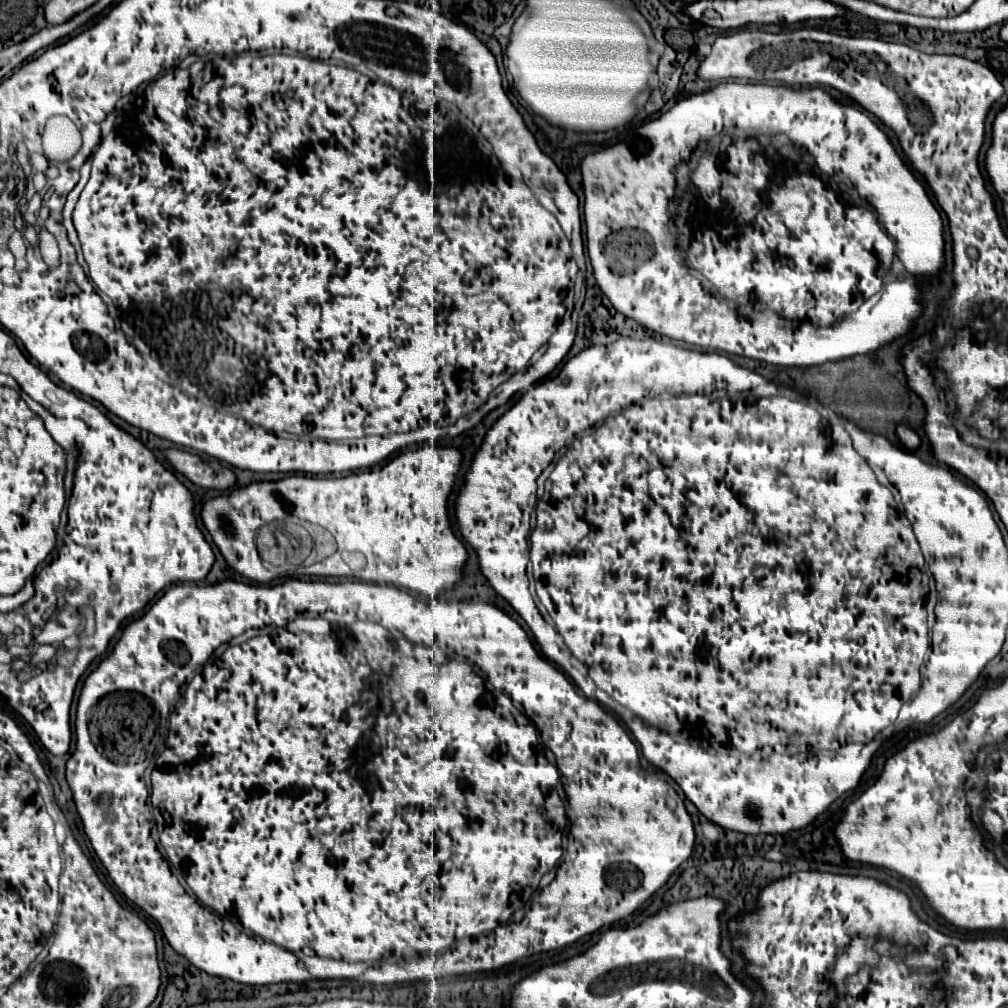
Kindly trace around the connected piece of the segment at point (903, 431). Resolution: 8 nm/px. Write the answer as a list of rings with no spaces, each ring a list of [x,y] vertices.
[[[897,426],[895,434],[897,434],[899,442],[903,444],[903,448],[905,448],[905,450],[909,450],[909,452],[917,450],[917,448],[919,448],[919,444],[921,444],[921,438],[917,436],[917,432],[915,432],[915,430],[911,430],[911,428],[907,428],[907,426]]]

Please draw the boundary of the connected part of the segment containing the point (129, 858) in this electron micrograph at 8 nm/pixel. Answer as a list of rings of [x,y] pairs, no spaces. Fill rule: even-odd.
[[[225,580],[225,582],[219,582],[219,584],[213,584],[213,586],[195,586],[195,584],[181,584],[181,583],[177,583],[177,584],[173,584],[173,585],[172,585],[172,586],[170,586],[170,587],[169,587],[169,590],[167,590],[167,592],[165,592],[165,594],[163,594],[163,596],[161,596],[161,598],[159,598],[159,600],[157,600],[157,602],[155,602],[155,604],[153,604],[153,606],[151,606],[151,608],[149,608],[149,612],[147,612],[147,614],[145,614],[145,616],[141,616],[141,618],[139,618],[139,620],[133,620],[133,622],[131,622],[131,624],[129,624],[129,626],[127,626],[127,628],[125,628],[125,630],[123,630],[123,634],[121,634],[121,638],[119,638],[119,642],[117,642],[117,644],[115,644],[115,648],[113,648],[113,652],[111,652],[111,654],[109,654],[109,656],[107,656],[107,658],[105,658],[105,660],[103,660],[103,662],[101,662],[101,664],[99,664],[99,666],[97,666],[97,670],[95,670],[95,672],[93,672],[93,674],[89,674],[89,676],[87,676],[87,680],[85,680],[85,684],[83,684],[83,690],[81,690],[81,696],[79,696],[79,706],[77,706],[77,718],[75,718],[75,734],[77,734],[77,746],[75,746],[75,752],[73,752],[73,756],[71,756],[71,758],[69,758],[69,760],[67,760],[67,782],[69,782],[69,786],[71,786],[71,792],[75,792],[75,796],[73,796],[73,800],[75,800],[75,804],[77,804],[77,812],[79,812],[79,816],[81,816],[81,820],[83,820],[83,826],[85,826],[85,834],[87,834],[87,836],[89,836],[89,840],[91,840],[91,846],[93,846],[93,850],[95,850],[95,854],[97,854],[97,856],[99,856],[99,860],[101,860],[101,862],[103,862],[103,866],[105,866],[105,868],[107,868],[107,872],[109,872],[109,876],[111,876],[111,880],[113,880],[113,882],[115,882],[115,884],[117,884],[117,888],[119,888],[119,890],[121,890],[121,892],[123,892],[123,894],[125,894],[125,896],[127,896],[127,898],[129,898],[129,900],[131,900],[131,902],[135,902],[135,904],[137,904],[137,906],[139,906],[139,908],[143,908],[143,910],[145,910],[145,912],[147,912],[147,914],[149,914],[149,916],[151,916],[151,918],[155,918],[155,920],[157,920],[157,922],[159,922],[159,924],[161,924],[161,928],[163,928],[163,934],[165,934],[165,938],[167,938],[167,942],[169,942],[169,944],[171,944],[171,946],[173,946],[173,948],[175,948],[175,950],[177,950],[177,952],[179,952],[179,954],[181,954],[181,956],[185,956],[185,958],[187,958],[187,960],[189,960],[189,962],[191,962],[191,964],[195,964],[195,966],[197,966],[197,968],[199,968],[199,970],[203,970],[203,972],[207,972],[207,974],[211,974],[211,976],[219,976],[219,978],[229,978],[229,980],[235,980],[235,982],[241,982],[241,984],[251,984],[251,986],[259,986],[259,984],[275,984],[275,982],[305,982],[305,980],[311,980],[311,974],[309,974],[309,970],[307,970],[307,968],[305,968],[305,964],[303,964],[303,962],[301,962],[301,960],[299,960],[299,954],[301,954],[301,952],[303,952],[303,954],[305,954],[305,956],[315,956],[315,954],[317,954],[317,956],[329,956],[329,958],[339,958],[339,960],[347,960],[347,962],[357,962],[357,960],[363,960],[363,962],[369,962],[369,964],[371,964],[371,966],[369,966],[369,968],[367,968],[367,970],[365,970],[365,972],[363,972],[363,974],[361,974],[361,976],[359,976],[359,980],[363,980],[363,982],[371,982],[371,984],[399,984],[399,982],[413,982],[413,980],[425,980],[425,978],[435,978],[435,980],[437,980],[437,978],[443,978],[443,976],[457,976],[457,974],[467,974],[467,972],[479,972],[479,970],[495,970],[495,968],[501,968],[501,966],[505,966],[505,964],[511,964],[511,962],[515,962],[515,960],[519,960],[519,958],[523,958],[523,956],[531,956],[531,954],[535,954],[535,952],[549,952],[549,950],[555,950],[555,948],[561,948],[561,946],[567,946],[567,944],[573,944],[573,942],[575,942],[575,940],[579,940],[579,938],[581,938],[581,936],[585,936],[585,934],[593,934],[593,932],[595,932],[595,930],[602,930],[602,929],[604,929],[604,928],[609,928],[609,927],[611,927],[611,926],[612,926],[612,925],[613,925],[613,924],[616,924],[616,923],[618,923],[618,922],[620,922],[620,921],[621,921],[621,920],[624,920],[624,919],[626,919],[626,918],[627,918],[627,917],[629,917],[629,916],[631,916],[631,915],[632,915],[632,914],[633,914],[633,913],[634,913],[634,912],[635,912],[635,911],[636,911],[636,910],[637,910],[637,909],[639,909],[639,908],[640,908],[640,907],[641,907],[641,906],[642,906],[642,905],[643,905],[643,904],[644,904],[644,903],[645,903],[645,902],[646,902],[646,901],[647,901],[647,900],[648,900],[648,899],[649,899],[649,896],[652,896],[652,895],[653,895],[653,892],[655,892],[655,890],[659,890],[659,888],[661,888],[661,886],[663,886],[663,884],[665,884],[665,882],[667,882],[667,880],[669,880],[669,876],[671,876],[671,874],[673,874],[673,872],[675,872],[675,870],[677,870],[677,866],[679,866],[679,864],[683,864],[683,862],[685,862],[685,860],[687,860],[687,858],[689,858],[689,856],[691,856],[691,852],[693,852],[693,844],[695,844],[695,832],[693,832],[693,822],[691,822],[691,816],[689,816],[689,814],[687,814],[687,810],[685,810],[685,804],[683,804],[683,800],[681,800],[681,798],[679,798],[679,794],[677,794],[677,792],[669,792],[669,784],[665,784],[665,780],[659,780],[659,778],[649,778],[649,780],[647,780],[647,778],[645,778],[645,776],[643,776],[643,772],[641,772],[641,762],[639,762],[639,752],[637,752],[637,748],[635,748],[635,744],[633,744],[633,740],[631,740],[631,738],[629,738],[629,734],[627,734],[627,730],[625,730],[625,728],[623,728],[623,724],[621,724],[621,722],[619,722],[619,720],[617,720],[617,718],[615,718],[615,716],[613,716],[613,714],[611,714],[611,712],[607,712],[607,710],[605,710],[605,708],[603,708],[603,706],[601,706],[601,704],[599,704],[599,702],[595,702],[595,700],[591,700],[591,698],[585,698],[585,696],[583,696],[583,694],[579,694],[579,692],[577,692],[577,690],[575,690],[575,686],[573,686],[573,684],[571,684],[571,682],[569,682],[569,678],[567,678],[567,676],[565,676],[565,674],[563,674],[563,672],[561,672],[561,670],[559,670],[559,668],[557,668],[557,666],[555,666],[555,664],[553,664],[553,662],[549,662],[549,660],[545,660],[545,658],[543,658],[543,656],[541,656],[541,654],[539,654],[539,652],[537,652],[537,650],[535,650],[535,646],[533,646],[533,642],[531,642],[531,640],[529,640],[529,636],[527,636],[527,634],[525,634],[525,630],[523,630],[523,628],[521,628],[521,626],[519,626],[519,624],[517,624],[517,622],[515,622],[515,620],[513,620],[513,618],[509,618],[509,616],[507,616],[507,614],[503,614],[503,612],[501,612],[501,610],[499,610],[499,608],[495,608],[495,606],[491,606],[491,604],[485,604],[485,602],[447,602],[447,600],[429,600],[429,602],[423,602],[423,600],[419,600],[419,598],[415,598],[415,596],[411,596],[411,594],[407,594],[407,592],[405,592],[405,590],[399,590],[399,588],[395,588],[395,586],[387,586],[387,584],[369,584],[369,582],[359,582],[359,580],[349,580],[349,582],[339,582],[339,584],[329,584],[329,582],[305,582],[305,580],[287,580],[287,582],[283,582],[283,584],[277,584],[277,586],[253,586],[253,584],[243,584],[243,582],[233,582],[233,580]],[[327,610],[333,610],[333,612],[335,612],[335,610],[337,610],[337,614],[349,614],[349,616],[351,616],[351,618],[359,618],[359,620],[357,620],[357,622],[355,622],[355,624],[351,624],[351,626],[347,626],[347,628],[335,628],[335,626],[333,626],[333,628],[331,628],[331,624],[329,624],[329,622],[327,622],[327,620],[325,620],[325,618],[321,618],[321,616],[301,616],[301,620],[295,620],[295,618],[299,618],[299,614],[305,614],[305,612],[311,612],[311,614],[325,614],[325,612],[327,612]],[[379,624],[381,624],[381,626],[387,626],[387,628],[395,628],[395,630],[399,630],[399,632],[401,632],[401,634],[403,634],[403,636],[405,636],[405,638],[407,638],[407,640],[405,640],[405,638],[401,638],[401,640],[399,640],[399,638],[395,638],[395,636],[391,636],[391,634],[389,634],[389,632],[387,632],[387,630],[385,630],[385,628],[379,628]],[[277,628],[281,628],[281,636],[289,636],[289,648],[297,648],[297,660],[301,660],[301,664],[305,664],[305,668],[309,668],[309,670],[297,670],[297,676],[303,676],[303,678],[305,678],[305,680],[297,680],[297,676],[295,676],[295,672],[293,672],[293,656],[277,656]],[[245,630],[261,630],[261,634],[259,634],[259,636],[255,636],[255,638],[251,638],[251,640],[247,640],[247,642],[243,642],[243,644],[239,644],[239,646],[229,646],[229,644],[231,644],[231,640],[233,640],[233,638],[235,638],[235,636],[241,636],[241,634],[243,634],[243,632],[245,632]],[[423,644],[445,644],[445,646],[449,646],[449,648],[451,648],[451,650],[453,650],[453,652],[455,652],[455,654],[459,654],[459,656],[461,656],[461,658],[465,658],[465,660],[467,660],[467,662],[469,662],[469,664],[465,664],[465,660],[455,660],[455,658],[449,658],[449,656],[447,656],[447,654],[445,654],[445,652],[441,652],[441,650],[439,650],[439,648],[437,648],[437,646],[423,646]],[[213,652],[219,652],[219,656],[217,656],[217,660],[213,660],[213,661],[211,661],[211,662],[209,662],[209,658],[211,658],[211,656],[213,656]],[[471,664],[473,664],[473,666],[477,666],[477,668],[479,668],[479,670],[481,670],[481,676],[485,676],[485,678],[487,678],[487,680],[489,680],[489,682],[493,682],[493,684],[495,684],[495,682],[497,682],[497,688],[501,688],[501,690],[503,690],[503,692],[507,692],[507,694],[509,694],[509,696],[505,696],[505,694],[503,694],[503,692],[497,692],[497,690],[495,690],[495,688],[493,688],[493,686],[491,686],[491,684],[489,684],[489,682],[487,682],[487,680],[485,680],[485,678],[481,678],[481,676],[479,676],[479,674],[477,674],[477,670],[475,670],[475,668],[473,668],[473,666],[471,666]],[[185,680],[189,680],[189,684],[187,684],[187,690],[185,690],[185,694],[183,694],[183,698],[181,698],[181,700],[177,700],[177,696],[181,696],[181,686],[183,686],[183,684],[185,684]],[[371,686],[373,686],[373,694],[371,694],[371,696],[373,696],[373,698],[375,698],[375,696],[379,696],[379,706],[385,706],[385,712],[387,712],[387,714],[389,714],[389,716],[391,716],[391,718],[389,718],[389,716],[387,716],[387,714],[383,714],[383,716],[381,716],[381,710],[379,710],[379,708],[369,708],[369,706],[365,706],[365,704],[363,704],[363,696],[365,696],[365,694],[367,694],[367,692],[371,692]],[[115,690],[133,690],[133,692],[141,692],[141,694],[145,694],[145,696],[149,696],[149,698],[151,698],[151,700],[153,700],[153,702],[155,702],[155,704],[157,704],[157,710],[159,710],[159,713],[160,713],[160,714],[161,714],[161,717],[162,717],[162,718],[168,718],[168,716],[169,716],[169,715],[170,715],[170,712],[171,712],[171,716],[169,716],[169,726],[171,726],[171,728],[169,728],[169,738],[167,738],[167,746],[165,746],[165,752],[163,752],[163,754],[161,754],[161,756],[159,756],[159,758],[157,758],[157,762],[155,762],[155,768],[153,768],[153,774],[151,774],[151,784],[153,784],[153,792],[151,792],[151,804],[153,804],[153,808],[155,808],[155,810],[159,810],[159,816],[161,816],[161,830],[159,830],[159,838],[161,838],[161,844],[163,844],[163,848],[165,848],[165,852],[167,852],[167,860],[169,860],[169,864],[171,864],[171,866],[173,866],[173,868],[175,868],[175,870],[177,870],[177,872],[179,872],[179,874],[181,874],[181,876],[183,876],[183,878],[185,878],[185,882],[187,882],[187,886],[189,886],[189,888],[191,888],[191,890],[193,890],[193,892],[195,892],[195,896],[197,896],[197,898],[191,898],[191,896],[187,896],[187,892],[185,892],[185,888],[183,888],[183,886],[181,886],[181,884],[179,884],[179,880],[177,880],[177,878],[175,878],[175,876],[173,876],[173,874],[171,874],[171,868],[169,868],[169,864],[167,864],[167,860],[165,860],[165,858],[163,858],[163,856],[161,856],[161,852],[159,852],[159,850],[157,850],[157,848],[155,848],[155,840],[153,840],[153,838],[152,838],[152,837],[151,837],[151,830],[152,830],[152,828],[153,828],[153,827],[154,827],[154,826],[155,826],[155,824],[156,824],[156,822],[155,822],[155,820],[154,820],[154,819],[153,819],[153,817],[152,817],[152,815],[151,815],[151,810],[150,810],[150,809],[151,809],[151,806],[150,806],[150,804],[149,804],[149,797],[150,797],[150,792],[149,792],[149,788],[147,788],[147,784],[145,784],[145,770],[147,770],[147,767],[148,767],[148,766],[149,766],[149,765],[150,765],[150,762],[149,762],[149,761],[148,761],[148,760],[146,760],[146,761],[145,761],[145,762],[142,762],[142,763],[137,763],[137,764],[125,764],[125,766],[117,766],[117,763],[115,763],[115,762],[113,762],[113,761],[111,761],[111,760],[105,760],[105,758],[103,758],[103,755],[102,755],[102,754],[101,754],[101,753],[99,753],[99,752],[97,752],[97,750],[95,750],[95,748],[93,748],[93,744],[91,744],[91,738],[89,738],[89,730],[87,730],[87,722],[89,722],[89,710],[91,710],[91,708],[93,708],[93,704],[97,704],[97,700],[99,700],[99,698],[101,698],[101,696],[105,696],[105,694],[109,694],[109,692],[115,692]],[[509,698],[511,698],[511,700],[517,700],[517,704],[521,704],[521,706],[523,706],[523,710],[525,710],[525,712],[521,712],[521,710],[519,710],[519,708],[517,708],[517,706],[513,706],[513,702],[511,702],[511,700],[509,700]],[[533,724],[537,724],[537,730],[538,730],[538,732],[539,732],[539,734],[540,734],[540,736],[541,736],[541,739],[542,739],[542,742],[543,742],[543,743],[544,743],[544,744],[545,744],[545,746],[546,746],[546,747],[547,747],[547,748],[549,748],[549,750],[551,750],[551,752],[553,752],[553,754],[555,754],[555,758],[556,758],[556,765],[557,765],[557,768],[555,768],[555,766],[553,766],[553,764],[551,764],[551,762],[549,762],[549,758],[547,758],[547,756],[545,756],[545,746],[543,746],[543,744],[541,744],[541,740],[539,740],[539,736],[537,736],[537,730],[535,730],[535,726],[533,726]],[[557,770],[559,770],[559,772],[560,772],[560,775],[561,775],[561,781],[562,781],[562,784],[563,784],[563,787],[564,787],[564,791],[565,791],[565,804],[563,804],[563,800],[561,800],[561,798],[559,798],[559,794],[557,794],[557,784],[559,784],[559,772],[557,772]],[[559,860],[561,860],[561,862],[560,862],[560,864],[559,864],[559,865],[558,865],[558,867],[557,867],[557,871],[556,871],[556,876],[555,876],[555,881],[554,881],[554,882],[551,882],[551,884],[547,884],[547,886],[545,886],[545,888],[543,888],[543,890],[541,890],[541,888],[539,888],[539,880],[541,880],[541,878],[543,878],[543,874],[545,874],[545,872],[549,872],[549,870],[553,870],[553,868],[555,868],[555,864],[557,864],[557,862],[559,862]]]

